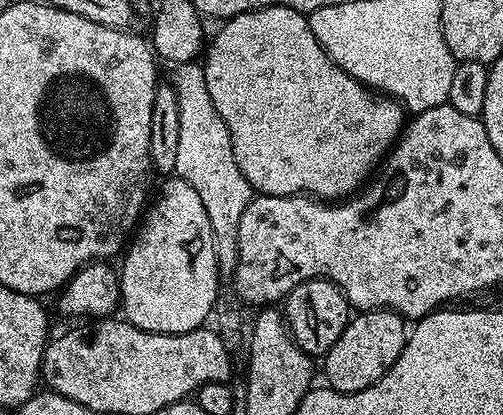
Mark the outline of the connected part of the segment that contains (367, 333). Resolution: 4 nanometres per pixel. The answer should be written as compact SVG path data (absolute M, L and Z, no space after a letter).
M361 311L354 317L348 318L341 337L337 337L337 341L321 359L321 363L323 363L321 375L327 378L324 379L326 386L346 395L352 395L358 391L369 389L390 369L393 361L397 361L397 357L401 357L401 349L407 343L408 334L408 324L405 322L403 316L398 315L395 311Z

